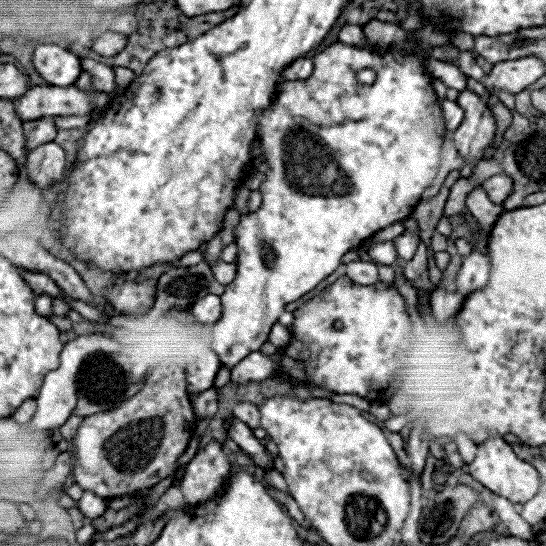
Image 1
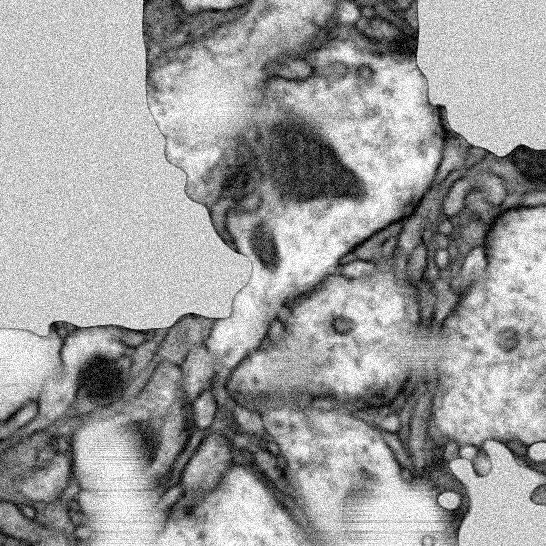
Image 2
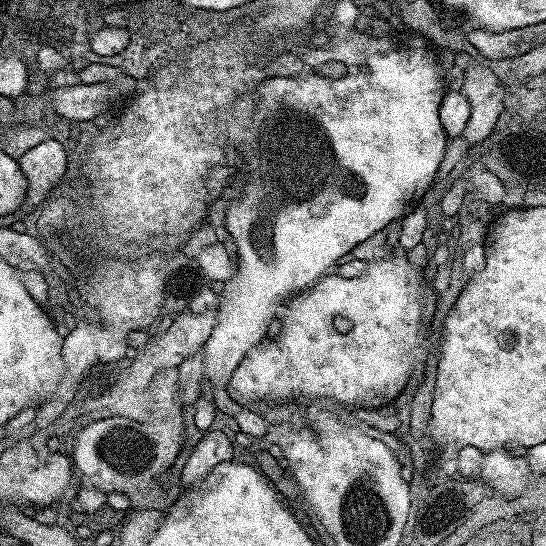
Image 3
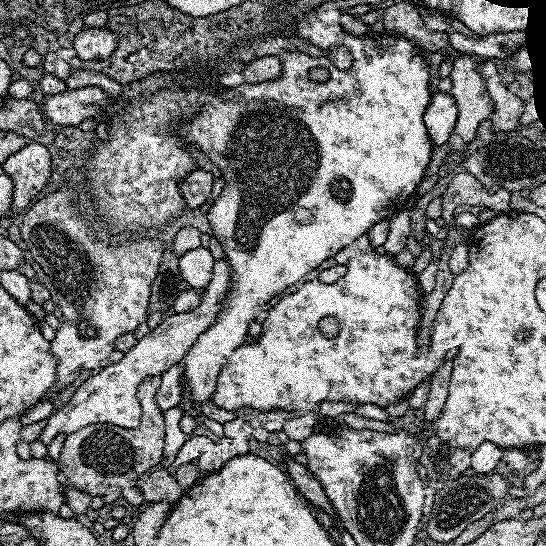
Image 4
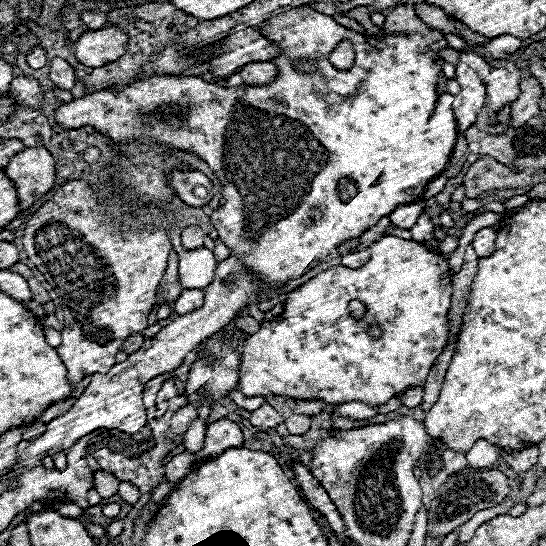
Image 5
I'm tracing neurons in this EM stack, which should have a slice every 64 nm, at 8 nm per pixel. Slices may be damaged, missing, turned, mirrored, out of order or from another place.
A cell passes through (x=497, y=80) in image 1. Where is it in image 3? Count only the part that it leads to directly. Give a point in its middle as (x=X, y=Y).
(x=539, y=60)

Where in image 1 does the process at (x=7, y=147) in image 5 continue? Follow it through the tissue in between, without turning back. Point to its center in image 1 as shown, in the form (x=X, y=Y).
(x=40, y=131)

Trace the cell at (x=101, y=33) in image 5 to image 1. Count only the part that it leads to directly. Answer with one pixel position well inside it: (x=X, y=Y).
(x=110, y=44)

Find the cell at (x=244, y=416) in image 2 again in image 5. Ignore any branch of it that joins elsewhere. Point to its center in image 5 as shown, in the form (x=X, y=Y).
(x=265, y=418)

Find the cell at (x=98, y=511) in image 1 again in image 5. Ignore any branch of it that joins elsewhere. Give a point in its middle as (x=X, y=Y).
(x=106, y=484)

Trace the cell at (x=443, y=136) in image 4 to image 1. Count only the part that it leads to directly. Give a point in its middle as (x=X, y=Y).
(x=453, y=115)

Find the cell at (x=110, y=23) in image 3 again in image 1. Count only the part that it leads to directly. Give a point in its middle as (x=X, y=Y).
(x=125, y=24)

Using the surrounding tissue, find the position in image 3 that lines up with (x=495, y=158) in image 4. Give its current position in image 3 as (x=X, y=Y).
(x=510, y=153)

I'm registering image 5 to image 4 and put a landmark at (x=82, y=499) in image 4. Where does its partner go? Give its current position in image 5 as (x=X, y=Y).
(x=108, y=484)

